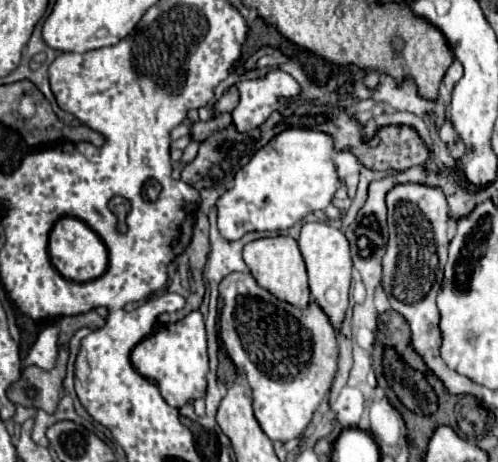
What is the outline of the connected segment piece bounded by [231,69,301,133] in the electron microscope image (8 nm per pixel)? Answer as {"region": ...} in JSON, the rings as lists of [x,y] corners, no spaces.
{"region":[[[269,69],[263,77],[243,79],[235,83],[239,103],[233,109],[233,125],[239,133],[259,127],[279,109],[279,99],[295,99],[301,95],[299,83],[281,69]]]}

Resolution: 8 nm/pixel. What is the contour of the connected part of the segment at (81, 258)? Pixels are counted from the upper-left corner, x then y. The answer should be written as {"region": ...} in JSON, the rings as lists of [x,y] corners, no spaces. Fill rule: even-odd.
{"region":[[[61,217],[53,231],[49,235],[48,251],[50,259],[53,259],[53,267],[71,281],[91,281],[97,279],[105,273],[107,263],[109,263],[109,255],[107,255],[107,247],[105,243],[99,239],[99,235],[89,229],[81,219],[75,217]]]}

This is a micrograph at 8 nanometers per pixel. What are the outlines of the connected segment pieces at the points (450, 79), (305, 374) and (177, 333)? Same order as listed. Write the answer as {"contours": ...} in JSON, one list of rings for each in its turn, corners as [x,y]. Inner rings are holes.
{"contours":[[[[455,59],[453,65],[447,69],[447,73],[445,73],[445,77],[443,77],[443,83],[445,83],[445,87],[451,91],[461,77],[463,77],[463,65]]],[[[249,271],[229,273],[219,285],[223,297],[223,309],[219,315],[219,337],[225,345],[227,355],[233,363],[245,371],[247,381],[253,389],[253,409],[261,429],[271,441],[289,441],[303,435],[307,425],[313,421],[313,415],[321,407],[331,389],[331,383],[339,369],[339,341],[337,331],[333,329],[325,311],[309,301],[305,309],[299,309],[291,303],[277,299],[267,289],[259,287],[255,277]]],[[[201,311],[189,313],[185,319],[177,323],[167,323],[153,335],[145,337],[131,351],[131,363],[143,377],[157,383],[163,399],[171,407],[183,407],[189,401],[205,397],[209,357],[207,357],[205,317],[201,315]]]]}

